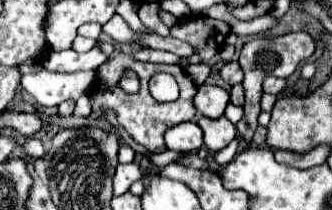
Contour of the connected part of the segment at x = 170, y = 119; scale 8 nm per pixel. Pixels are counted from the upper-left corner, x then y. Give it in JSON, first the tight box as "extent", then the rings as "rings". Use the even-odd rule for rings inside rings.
{"extent":[89,53,197,153],"rings":[[[117,53],[115,57],[109,59],[109,63],[103,63],[101,67],[95,69],[95,77],[97,77],[97,87],[89,93],[91,95],[91,109],[93,113],[99,113],[99,121],[105,121],[107,119],[107,111],[113,111],[117,115],[117,121],[119,125],[127,131],[127,135],[139,143],[141,147],[145,147],[149,153],[159,153],[161,149],[165,151],[165,141],[163,141],[163,133],[177,125],[177,123],[183,123],[183,121],[193,121],[197,109],[193,107],[193,95],[197,91],[197,87],[193,85],[193,81],[185,75],[185,71],[179,67],[179,65],[155,65],[155,63],[141,63],[141,61],[135,61],[131,53]],[[129,67],[133,69],[137,75],[139,75],[139,81],[141,81],[141,89],[137,95],[127,95],[125,91],[121,91],[117,87],[117,81],[121,77],[121,71]],[[157,71],[165,71],[165,73],[173,73],[177,83],[179,83],[179,89],[181,89],[181,95],[177,101],[173,103],[157,103],[149,89],[147,89],[147,83],[151,79],[151,75],[155,75]],[[103,85],[107,85],[107,89],[101,89]]]}

